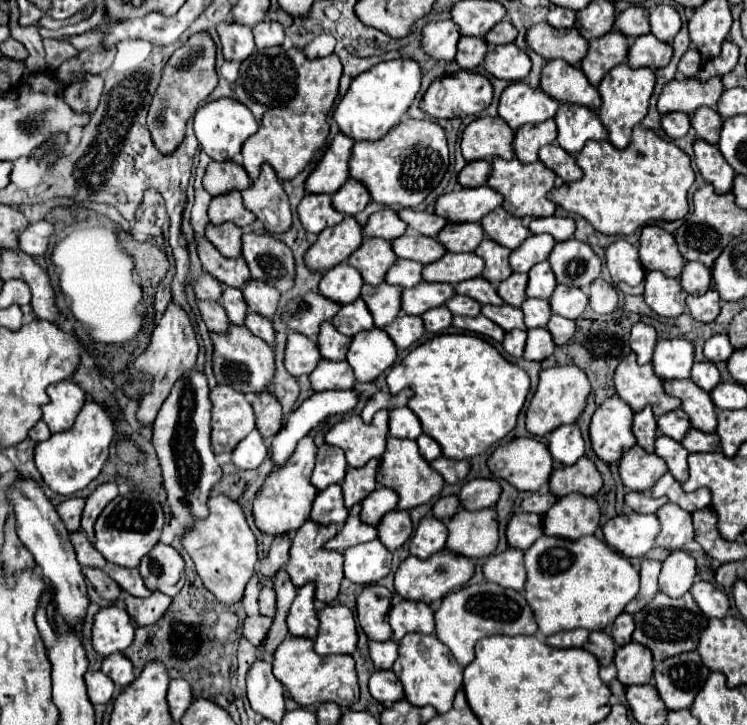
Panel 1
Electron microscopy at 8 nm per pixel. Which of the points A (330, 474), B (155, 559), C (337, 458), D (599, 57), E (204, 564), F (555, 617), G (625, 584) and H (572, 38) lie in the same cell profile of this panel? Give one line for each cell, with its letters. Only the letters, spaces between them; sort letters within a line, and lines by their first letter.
A C
B
D
E
F G
H

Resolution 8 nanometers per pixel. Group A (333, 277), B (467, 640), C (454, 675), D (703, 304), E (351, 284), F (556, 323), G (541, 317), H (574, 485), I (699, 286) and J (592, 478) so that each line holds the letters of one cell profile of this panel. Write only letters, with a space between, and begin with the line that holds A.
A E
B
C
D
F
G
H J
I

